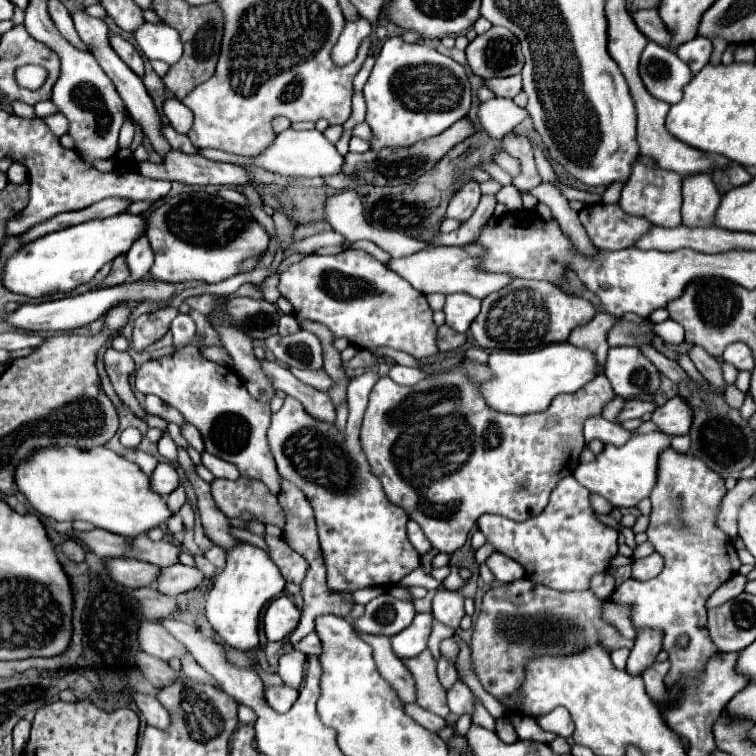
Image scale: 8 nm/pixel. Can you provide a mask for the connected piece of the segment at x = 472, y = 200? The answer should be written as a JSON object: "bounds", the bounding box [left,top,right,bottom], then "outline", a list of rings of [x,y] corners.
{"bounds":[446,181,480,221],"outline":[[[468,181],[452,197],[446,217],[454,217],[454,219],[460,219],[460,221],[466,221],[476,211],[478,201],[480,201],[480,183],[478,181]]]}

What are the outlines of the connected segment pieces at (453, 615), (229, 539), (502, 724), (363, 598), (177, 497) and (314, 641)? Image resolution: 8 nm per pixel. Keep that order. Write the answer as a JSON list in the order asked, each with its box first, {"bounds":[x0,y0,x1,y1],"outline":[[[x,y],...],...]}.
[{"bounds":[432,589,464,629],"outline":[[[438,589],[432,599],[432,615],[442,621],[444,625],[450,625],[456,629],[460,625],[460,619],[464,617],[464,595],[462,591],[452,589]]]},{"bounds":[178,447,240,549],"outline":[[[178,447],[178,465],[182,467],[182,471],[186,473],[186,477],[194,485],[196,499],[198,499],[198,511],[200,511],[200,519],[202,519],[202,525],[206,529],[206,535],[216,545],[220,545],[224,549],[234,549],[240,541],[232,535],[228,519],[224,517],[222,511],[218,511],[216,503],[212,501],[210,485],[198,477],[198,473],[194,471],[194,463],[188,457],[188,451],[184,447]]]},{"bounds":[496,717,518,743],"outline":[[[504,717],[504,719],[496,719],[496,735],[504,741],[504,743],[516,743],[518,741],[518,735],[514,731],[514,727],[510,725],[510,721]]]},{"bounds":[352,586,386,605],"outline":[[[370,586],[363,589],[356,590],[352,593],[353,599],[358,604],[366,605],[372,599],[386,592],[382,586]]]},{"bounds":[166,487,186,513],"outline":[[[178,487],[178,489],[174,489],[168,497],[166,497],[166,503],[170,505],[170,509],[172,509],[172,513],[178,513],[180,511],[180,507],[184,505],[186,502],[186,493],[184,487]]]},{"bounds":[294,633,322,657],"outline":[[[310,633],[310,635],[306,635],[300,643],[296,643],[294,645],[294,651],[300,651],[300,653],[304,653],[306,657],[310,657],[310,655],[320,655],[320,651],[322,651],[322,645],[320,645],[320,639],[318,639],[318,635],[316,633]]]}]

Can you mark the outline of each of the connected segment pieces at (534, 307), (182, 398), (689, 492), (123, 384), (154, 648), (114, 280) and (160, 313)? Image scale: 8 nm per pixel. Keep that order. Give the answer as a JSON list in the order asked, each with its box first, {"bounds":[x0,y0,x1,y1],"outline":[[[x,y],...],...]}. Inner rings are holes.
[{"bounds":[470,279,596,353],"outline":[[[514,279],[504,289],[488,295],[482,301],[482,311],[470,325],[470,335],[482,349],[500,347],[526,353],[542,349],[550,343],[566,341],[572,329],[586,325],[594,315],[596,307],[588,299],[568,295],[548,281]]]},{"bounds":[136,345,278,495],"outline":[[[196,345],[180,349],[170,357],[144,363],[136,373],[136,389],[144,395],[158,395],[170,407],[176,407],[188,423],[192,423],[204,439],[206,451],[234,463],[244,477],[256,477],[264,481],[268,489],[278,495],[278,471],[268,449],[266,429],[270,425],[270,405],[256,401],[236,375],[232,367],[217,364],[204,359]]]},{"bounds":[612,447,742,685],"outline":[[[672,447],[666,449],[658,461],[658,483],[650,495],[652,515],[650,515],[650,527],[646,529],[648,541],[652,545],[656,545],[656,551],[660,551],[660,555],[664,557],[664,569],[658,577],[648,579],[648,581],[626,579],[612,595],[614,601],[632,605],[632,623],[636,629],[654,627],[654,629],[660,629],[664,633],[662,649],[670,653],[670,663],[672,663],[672,667],[664,679],[666,685],[672,685],[672,681],[676,681],[682,675],[700,673],[704,669],[706,661],[710,659],[710,655],[716,653],[716,647],[710,641],[708,631],[706,631],[706,607],[704,607],[704,603],[722,583],[726,583],[734,573],[738,573],[738,569],[742,565],[738,561],[732,539],[726,533],[722,533],[714,523],[716,511],[718,511],[718,501],[724,497],[724,493],[726,493],[724,479],[718,473],[714,473],[712,469],[708,469],[704,465],[704,461],[700,461],[698,457],[694,457],[690,453],[680,455]],[[680,635],[688,635],[690,641],[686,647],[678,647]]]},{"bounds":[104,347,148,421],"outline":[[[108,347],[106,355],[104,355],[104,365],[106,365],[108,377],[110,377],[112,385],[114,385],[114,391],[116,391],[116,395],[122,399],[122,403],[128,405],[136,417],[140,417],[142,421],[146,421],[148,413],[140,407],[140,403],[138,403],[138,399],[134,397],[134,391],[132,391],[132,387],[130,387],[130,381],[128,381],[130,373],[134,371],[134,361],[132,361],[132,357],[130,357],[128,353],[118,353],[118,351],[114,351],[112,347]]]},{"bounds":[138,621,188,661],"outline":[[[142,621],[140,623],[138,643],[144,653],[154,655],[164,661],[168,661],[172,657],[182,657],[188,653],[188,649],[184,649],[184,645],[180,645],[180,641],[176,641],[176,637],[172,637],[164,629],[164,625],[160,625],[158,621]]]},{"bounds":[104,255,130,287],"outline":[[[120,255],[120,257],[116,257],[114,261],[112,261],[112,271],[110,271],[110,275],[104,279],[104,287],[112,287],[112,285],[122,285],[122,283],[126,283],[130,279],[130,273],[128,273],[128,265],[126,265],[126,261],[124,261],[124,255]]]},{"bounds":[132,307,178,351],"outline":[[[164,307],[146,315],[140,315],[134,321],[134,337],[132,337],[132,347],[136,351],[146,349],[148,345],[160,341],[166,331],[170,329],[170,323],[174,321],[174,317],[178,315],[178,309],[172,307]]]}]

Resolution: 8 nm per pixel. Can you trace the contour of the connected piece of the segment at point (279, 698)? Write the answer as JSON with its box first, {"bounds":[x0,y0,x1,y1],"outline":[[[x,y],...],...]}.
{"bounds":[266,685,298,713],"outline":[[[278,685],[278,687],[266,689],[266,701],[278,713],[286,713],[294,705],[296,699],[298,699],[298,689],[294,689],[294,687]]]}

